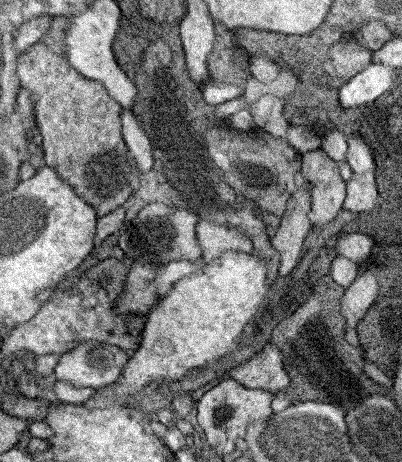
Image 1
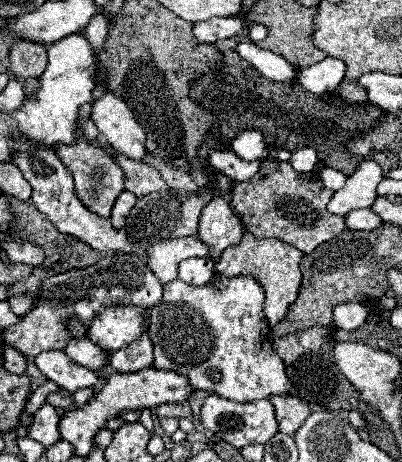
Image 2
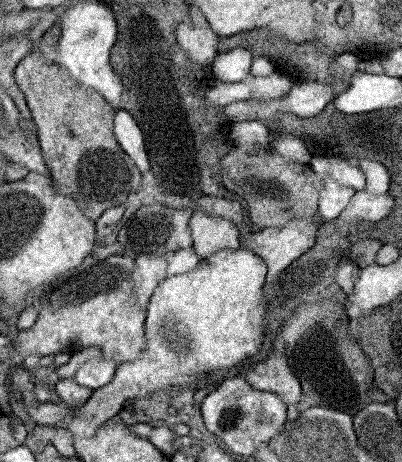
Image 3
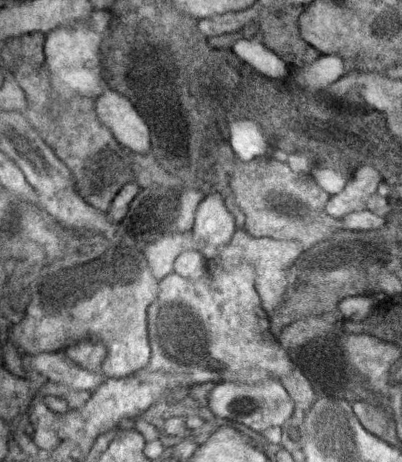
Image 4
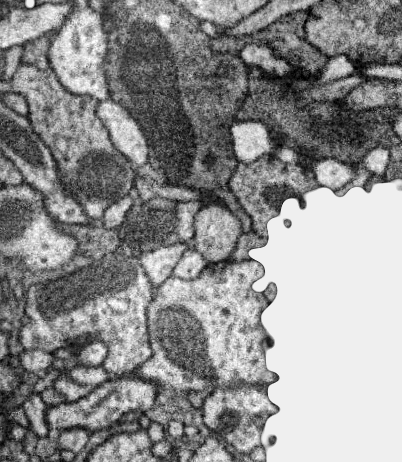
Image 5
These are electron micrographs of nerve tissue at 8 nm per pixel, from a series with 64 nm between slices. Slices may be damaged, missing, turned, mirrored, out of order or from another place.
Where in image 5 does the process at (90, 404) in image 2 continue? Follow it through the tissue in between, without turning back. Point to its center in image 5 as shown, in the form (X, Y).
(105, 406)

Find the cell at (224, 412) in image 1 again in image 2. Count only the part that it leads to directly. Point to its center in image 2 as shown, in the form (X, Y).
(241, 424)

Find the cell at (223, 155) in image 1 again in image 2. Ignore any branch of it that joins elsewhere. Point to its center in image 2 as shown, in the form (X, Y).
(277, 202)

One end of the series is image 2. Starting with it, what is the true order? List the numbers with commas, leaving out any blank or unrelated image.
2, 4, 5, 3, 1

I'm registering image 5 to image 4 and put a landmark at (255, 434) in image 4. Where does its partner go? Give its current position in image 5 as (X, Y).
(237, 452)

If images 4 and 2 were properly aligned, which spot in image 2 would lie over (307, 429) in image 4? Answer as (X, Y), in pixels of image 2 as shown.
(296, 444)

